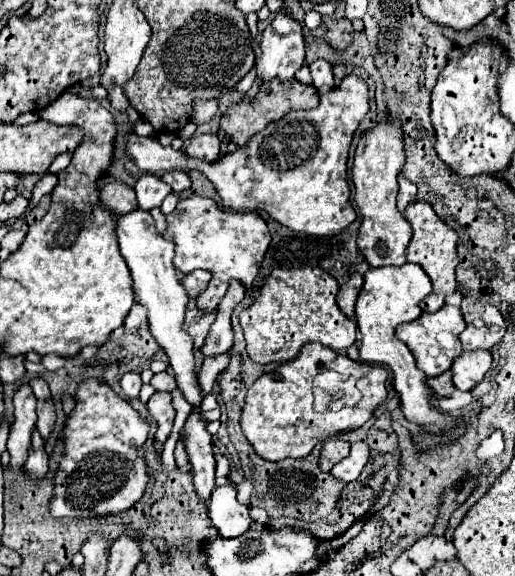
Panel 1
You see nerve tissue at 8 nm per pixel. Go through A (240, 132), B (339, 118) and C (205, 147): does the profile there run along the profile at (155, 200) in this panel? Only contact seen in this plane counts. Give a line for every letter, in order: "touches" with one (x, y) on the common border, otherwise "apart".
A: apart
B: touches (152, 173)
C: apart

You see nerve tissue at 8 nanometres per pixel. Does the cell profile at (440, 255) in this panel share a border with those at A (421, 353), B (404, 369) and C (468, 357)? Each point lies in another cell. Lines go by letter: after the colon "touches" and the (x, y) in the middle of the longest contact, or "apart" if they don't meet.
A: touches (435, 310)
B: touches (429, 279)
C: apart

